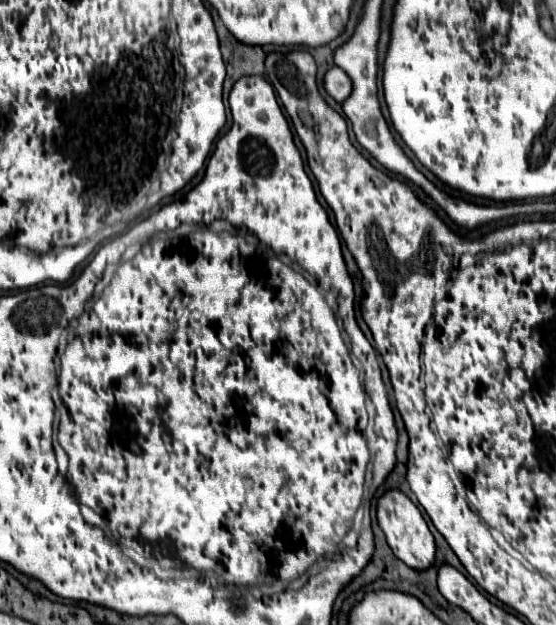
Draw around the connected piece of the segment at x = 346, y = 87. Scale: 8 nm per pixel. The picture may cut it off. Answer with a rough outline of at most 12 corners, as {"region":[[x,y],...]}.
{"region":[[341,68],[327,70],[323,88],[343,102],[351,92],[349,76]]}

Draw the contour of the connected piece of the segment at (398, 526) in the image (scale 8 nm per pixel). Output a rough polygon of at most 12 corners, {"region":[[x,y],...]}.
{"region":[[399,488],[377,502],[393,554],[415,570],[433,564],[421,510]]}

